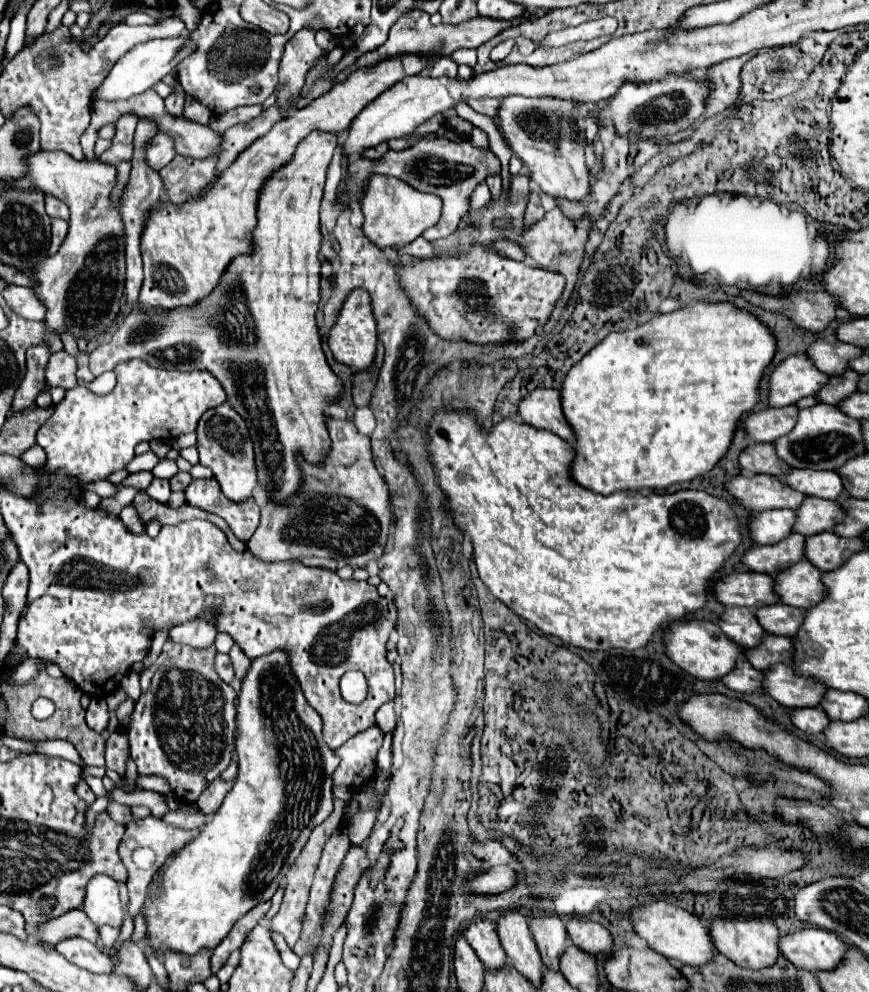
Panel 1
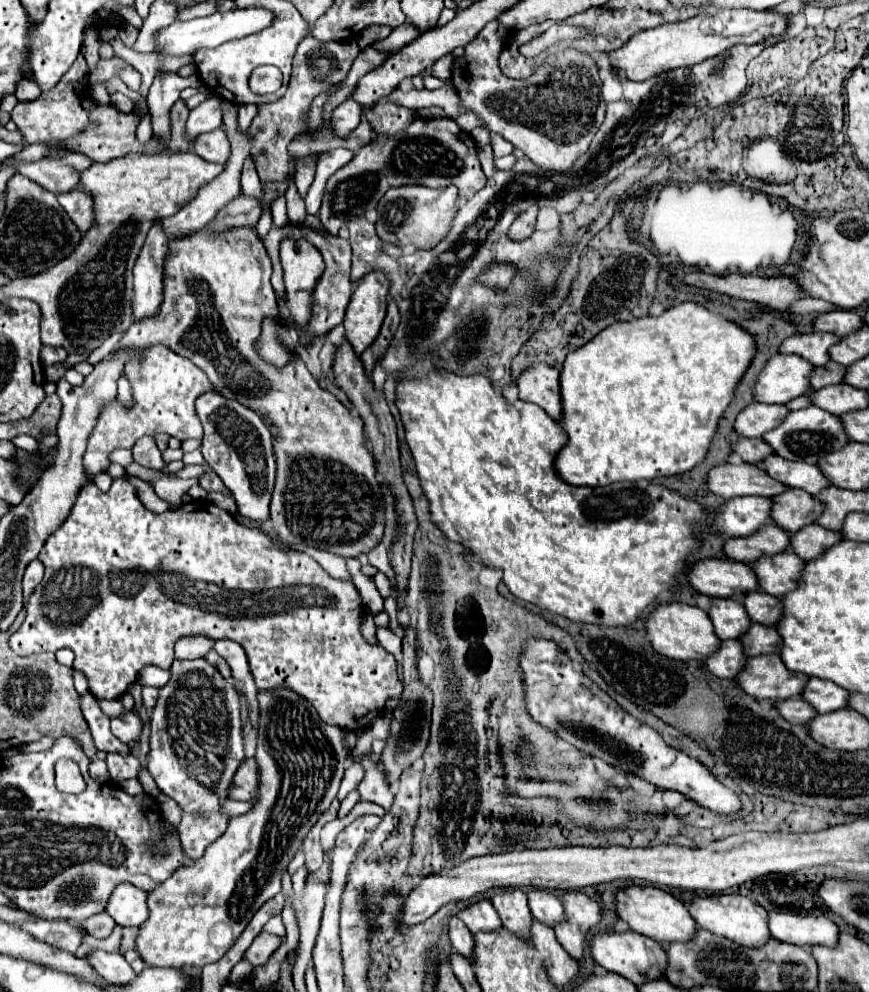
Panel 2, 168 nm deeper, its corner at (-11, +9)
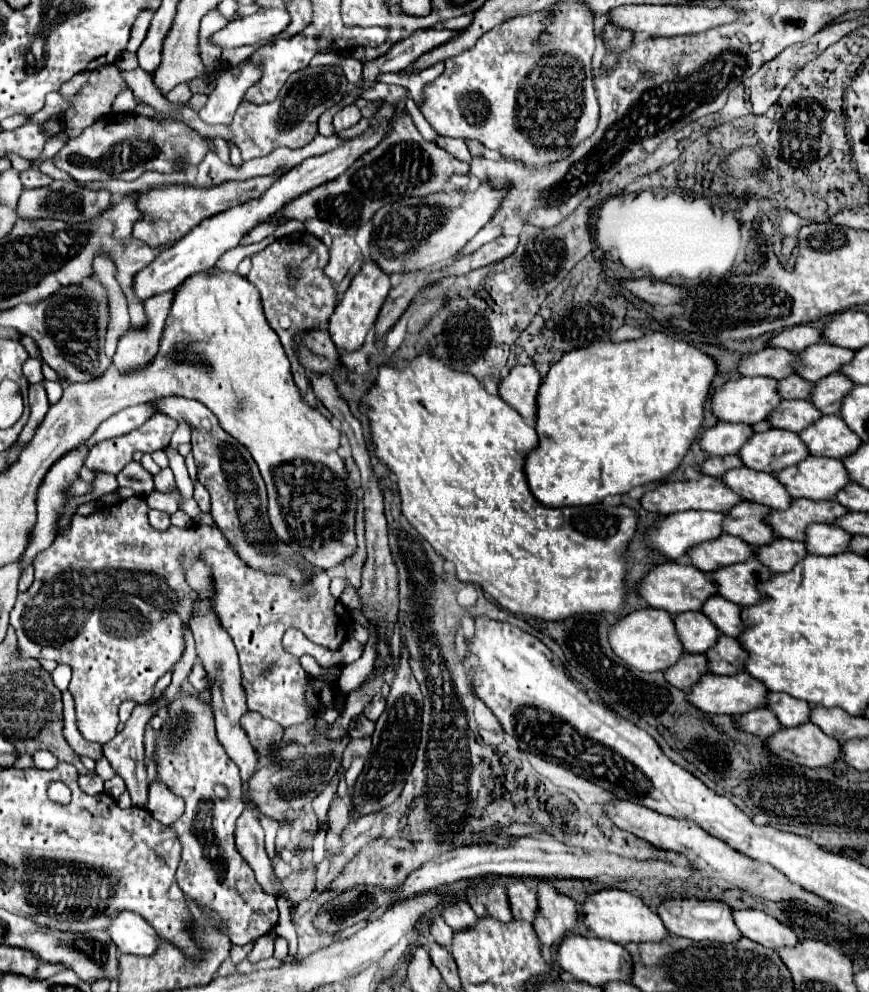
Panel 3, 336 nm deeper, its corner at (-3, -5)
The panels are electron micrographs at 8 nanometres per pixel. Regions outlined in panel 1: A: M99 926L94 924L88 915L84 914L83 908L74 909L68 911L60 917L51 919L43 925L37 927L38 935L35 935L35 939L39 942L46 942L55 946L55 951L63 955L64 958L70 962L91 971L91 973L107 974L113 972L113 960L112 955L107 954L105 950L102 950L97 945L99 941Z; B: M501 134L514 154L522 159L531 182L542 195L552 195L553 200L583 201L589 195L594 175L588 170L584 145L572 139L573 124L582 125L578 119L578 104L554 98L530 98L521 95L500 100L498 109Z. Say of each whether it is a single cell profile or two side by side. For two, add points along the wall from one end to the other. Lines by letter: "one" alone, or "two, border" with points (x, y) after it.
A: two, border (96, 944), (78, 935), (68, 935), (62, 938), (55, 946)
B: one

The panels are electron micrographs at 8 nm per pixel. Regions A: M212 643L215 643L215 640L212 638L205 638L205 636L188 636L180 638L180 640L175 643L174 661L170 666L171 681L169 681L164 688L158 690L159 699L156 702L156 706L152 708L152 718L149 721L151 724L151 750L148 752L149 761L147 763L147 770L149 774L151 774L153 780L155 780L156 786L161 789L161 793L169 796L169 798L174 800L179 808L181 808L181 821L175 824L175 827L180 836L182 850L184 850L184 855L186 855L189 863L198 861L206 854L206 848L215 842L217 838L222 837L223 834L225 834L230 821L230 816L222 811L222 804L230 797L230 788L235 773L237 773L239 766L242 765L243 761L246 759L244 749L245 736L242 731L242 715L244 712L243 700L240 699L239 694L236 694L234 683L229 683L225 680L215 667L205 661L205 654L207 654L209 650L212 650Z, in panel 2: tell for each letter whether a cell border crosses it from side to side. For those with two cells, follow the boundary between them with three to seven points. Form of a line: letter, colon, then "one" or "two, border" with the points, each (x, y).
A: two, border (203, 658), (199, 657), (191, 660), (177, 659), (174, 661)

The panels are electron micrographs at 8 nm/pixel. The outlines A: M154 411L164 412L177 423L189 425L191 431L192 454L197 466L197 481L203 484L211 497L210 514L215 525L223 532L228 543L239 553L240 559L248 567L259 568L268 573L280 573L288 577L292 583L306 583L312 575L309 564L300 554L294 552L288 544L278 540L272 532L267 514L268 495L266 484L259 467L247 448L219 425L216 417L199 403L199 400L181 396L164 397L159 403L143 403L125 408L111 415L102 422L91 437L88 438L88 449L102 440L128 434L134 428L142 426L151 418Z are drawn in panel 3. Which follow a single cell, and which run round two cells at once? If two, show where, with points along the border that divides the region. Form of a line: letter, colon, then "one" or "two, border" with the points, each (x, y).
A: one

